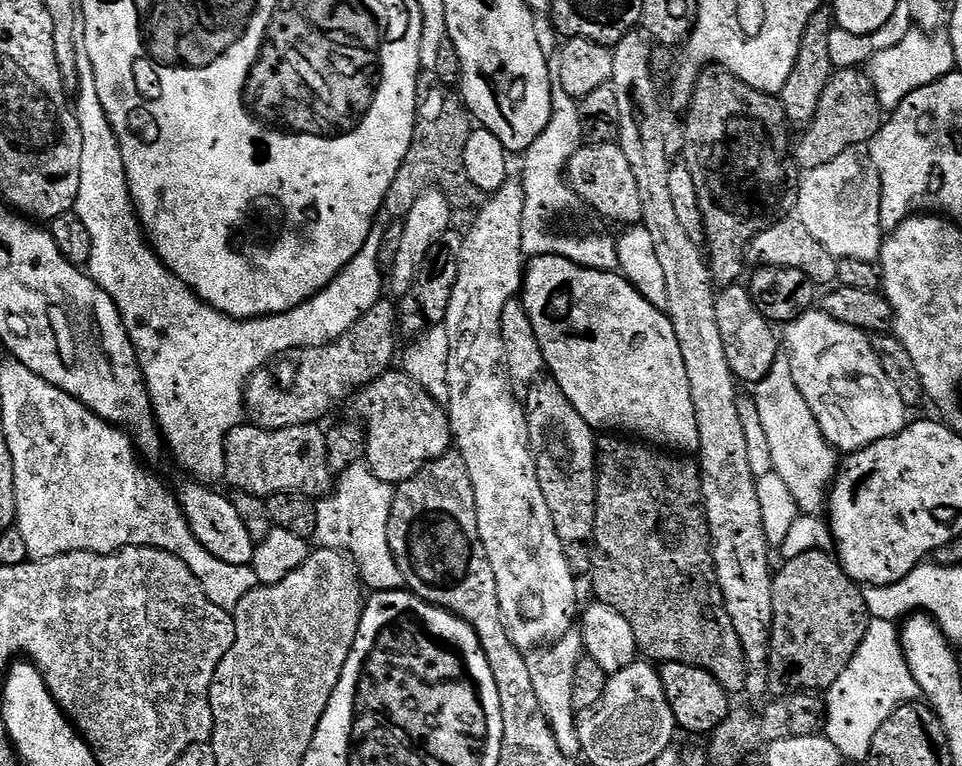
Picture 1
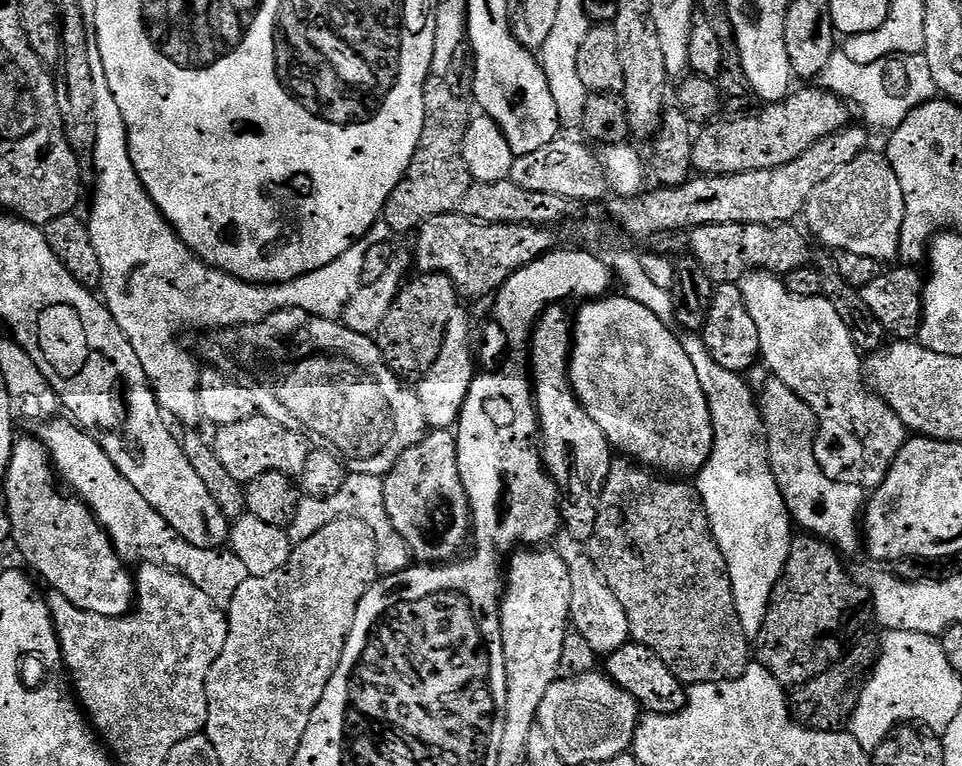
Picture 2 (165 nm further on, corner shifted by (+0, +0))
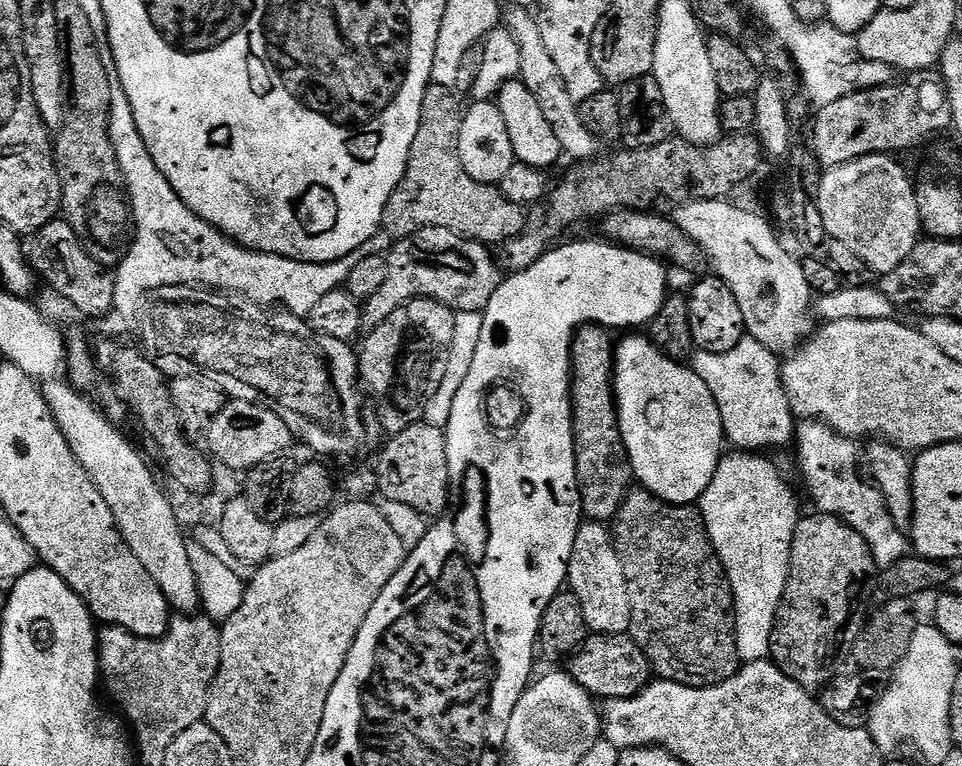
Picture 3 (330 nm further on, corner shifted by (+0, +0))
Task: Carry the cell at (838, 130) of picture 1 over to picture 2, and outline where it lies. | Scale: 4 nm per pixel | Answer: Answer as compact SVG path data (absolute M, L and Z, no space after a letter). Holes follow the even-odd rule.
M819 86L800 87L789 92L777 104L764 104L763 112L758 113L757 116L736 116L733 120L716 118L704 124L692 142L693 169L706 176L729 176L730 174L757 172L786 166L786 162L794 162L794 158L806 154L806 150L810 150L810 146L814 146L814 142L849 127L848 112L850 113L850 108L839 96L835 96L833 92L828 92Z

